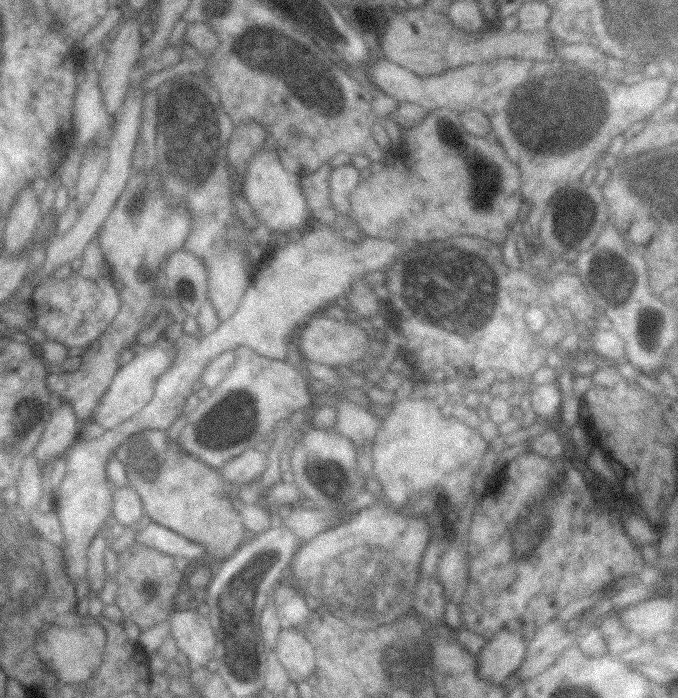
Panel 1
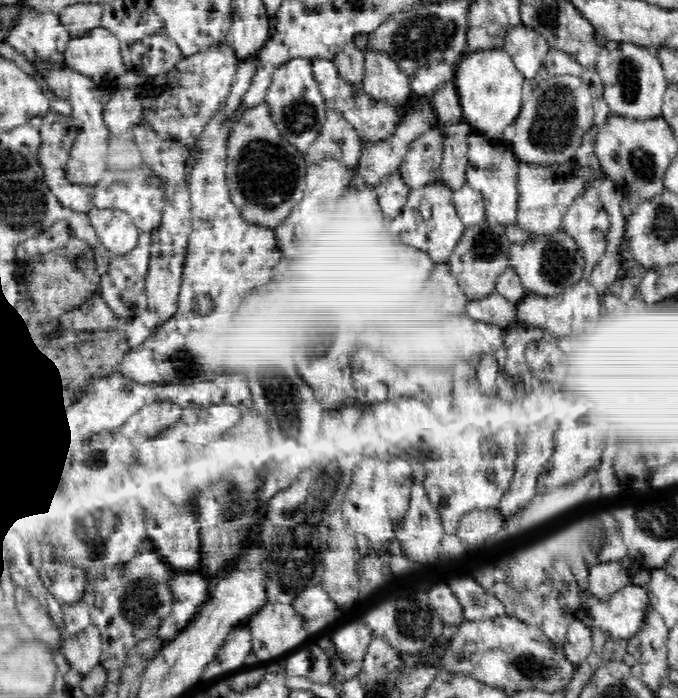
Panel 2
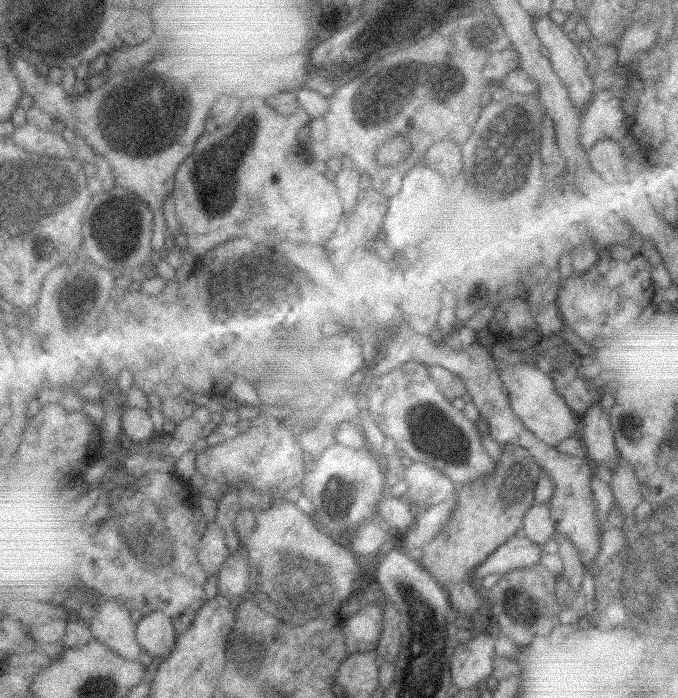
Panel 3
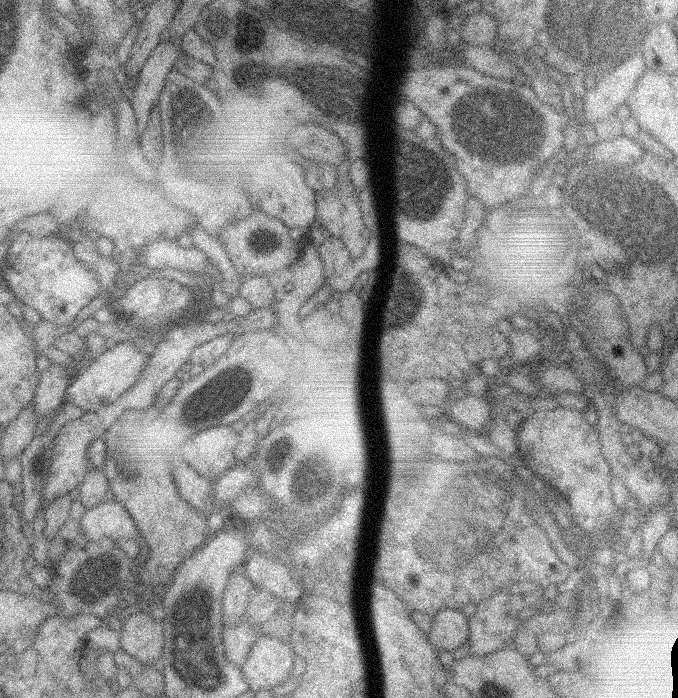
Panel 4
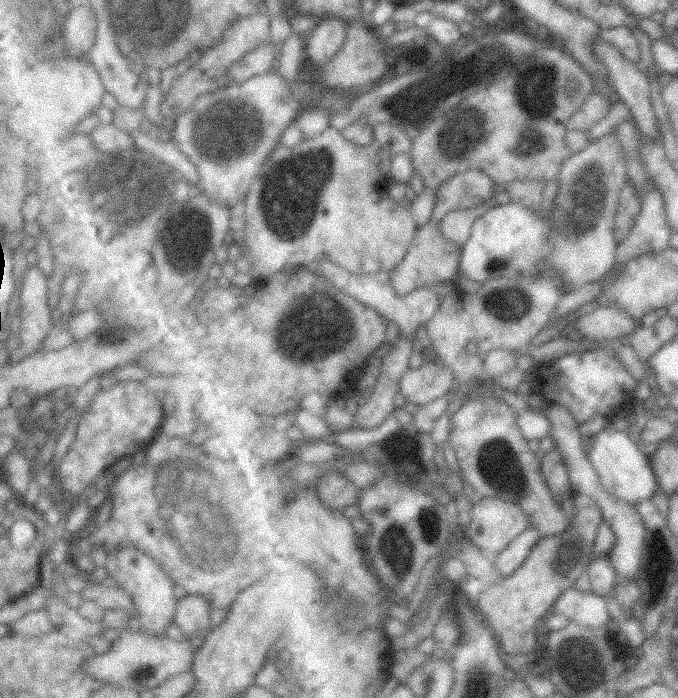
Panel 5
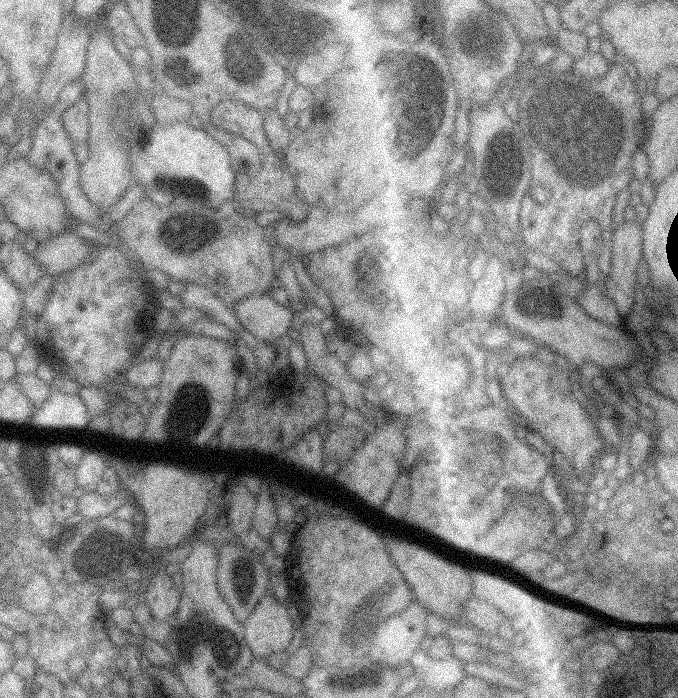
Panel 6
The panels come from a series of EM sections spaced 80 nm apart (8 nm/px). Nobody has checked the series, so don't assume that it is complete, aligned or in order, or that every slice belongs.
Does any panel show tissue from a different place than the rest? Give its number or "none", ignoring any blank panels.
2

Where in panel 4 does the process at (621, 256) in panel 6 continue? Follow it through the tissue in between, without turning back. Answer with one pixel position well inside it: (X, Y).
(677, 370)

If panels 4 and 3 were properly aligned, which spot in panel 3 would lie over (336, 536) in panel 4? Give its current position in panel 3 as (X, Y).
(312, 557)

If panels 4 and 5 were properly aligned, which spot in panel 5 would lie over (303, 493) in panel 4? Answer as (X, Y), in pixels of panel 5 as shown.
(403, 553)

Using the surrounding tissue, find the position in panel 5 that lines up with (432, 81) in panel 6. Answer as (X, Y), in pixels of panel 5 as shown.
(274, 175)

